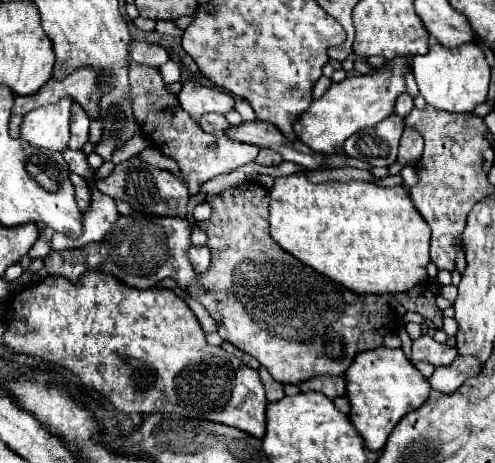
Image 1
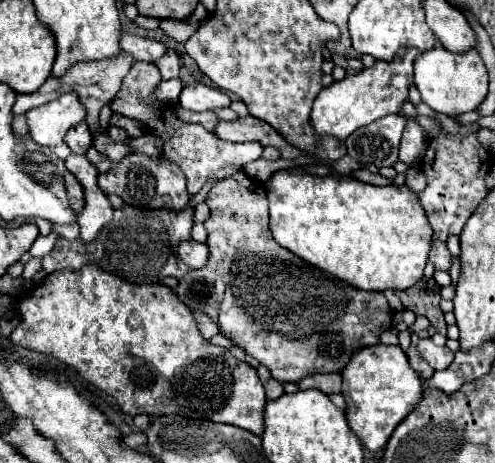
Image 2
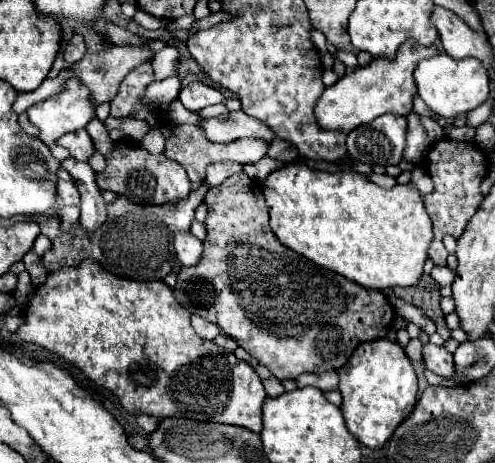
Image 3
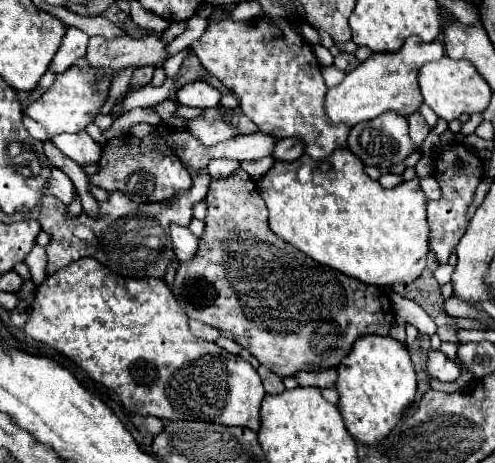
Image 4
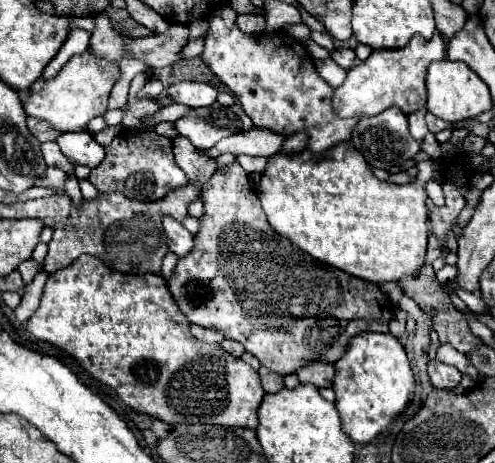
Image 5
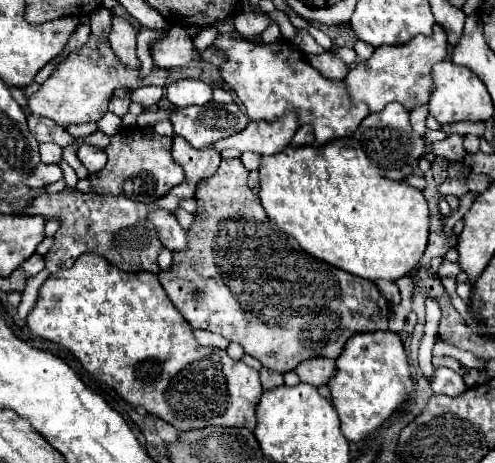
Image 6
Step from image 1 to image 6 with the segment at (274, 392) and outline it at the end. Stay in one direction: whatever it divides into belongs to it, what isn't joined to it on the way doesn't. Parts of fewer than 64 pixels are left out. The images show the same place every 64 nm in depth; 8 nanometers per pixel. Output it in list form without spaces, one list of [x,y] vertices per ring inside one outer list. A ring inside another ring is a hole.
[[[262,368],[262,370],[260,370],[260,382],[262,382],[262,388],[264,388],[264,390],[272,390],[272,388],[284,384],[284,378],[282,378],[280,372]]]

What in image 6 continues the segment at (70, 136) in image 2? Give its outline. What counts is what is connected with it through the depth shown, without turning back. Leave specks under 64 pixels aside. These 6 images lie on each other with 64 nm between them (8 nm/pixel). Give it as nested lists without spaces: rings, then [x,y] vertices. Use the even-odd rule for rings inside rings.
[[[82,144],[78,148],[78,158],[80,158],[80,162],[86,166],[86,170],[90,174],[100,172],[104,168],[104,164],[106,164],[106,154],[100,148],[88,146],[88,144]]]

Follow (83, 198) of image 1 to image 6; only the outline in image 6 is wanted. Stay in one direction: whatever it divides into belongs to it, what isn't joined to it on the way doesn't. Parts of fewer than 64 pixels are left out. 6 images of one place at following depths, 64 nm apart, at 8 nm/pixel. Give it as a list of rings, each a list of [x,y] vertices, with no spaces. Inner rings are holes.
[[[38,164],[36,170],[32,172],[32,176],[24,180],[24,184],[30,188],[42,188],[44,184],[48,186],[58,180],[62,180],[62,170],[58,164]]]

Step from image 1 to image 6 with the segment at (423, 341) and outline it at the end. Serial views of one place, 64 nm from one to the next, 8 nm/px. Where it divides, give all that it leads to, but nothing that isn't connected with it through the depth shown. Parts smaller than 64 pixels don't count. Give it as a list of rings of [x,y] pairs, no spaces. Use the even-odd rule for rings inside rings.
[[[436,368],[436,374],[430,386],[434,394],[444,394],[444,396],[460,396],[466,390],[462,376],[450,368]]]

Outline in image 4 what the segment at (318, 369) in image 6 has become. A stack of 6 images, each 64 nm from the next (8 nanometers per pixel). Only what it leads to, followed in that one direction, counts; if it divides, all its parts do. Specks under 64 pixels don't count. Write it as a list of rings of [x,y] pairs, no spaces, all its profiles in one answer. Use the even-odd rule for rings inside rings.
[[[314,370],[314,372],[298,372],[296,380],[300,386],[316,386],[316,388],[334,388],[336,370]]]

